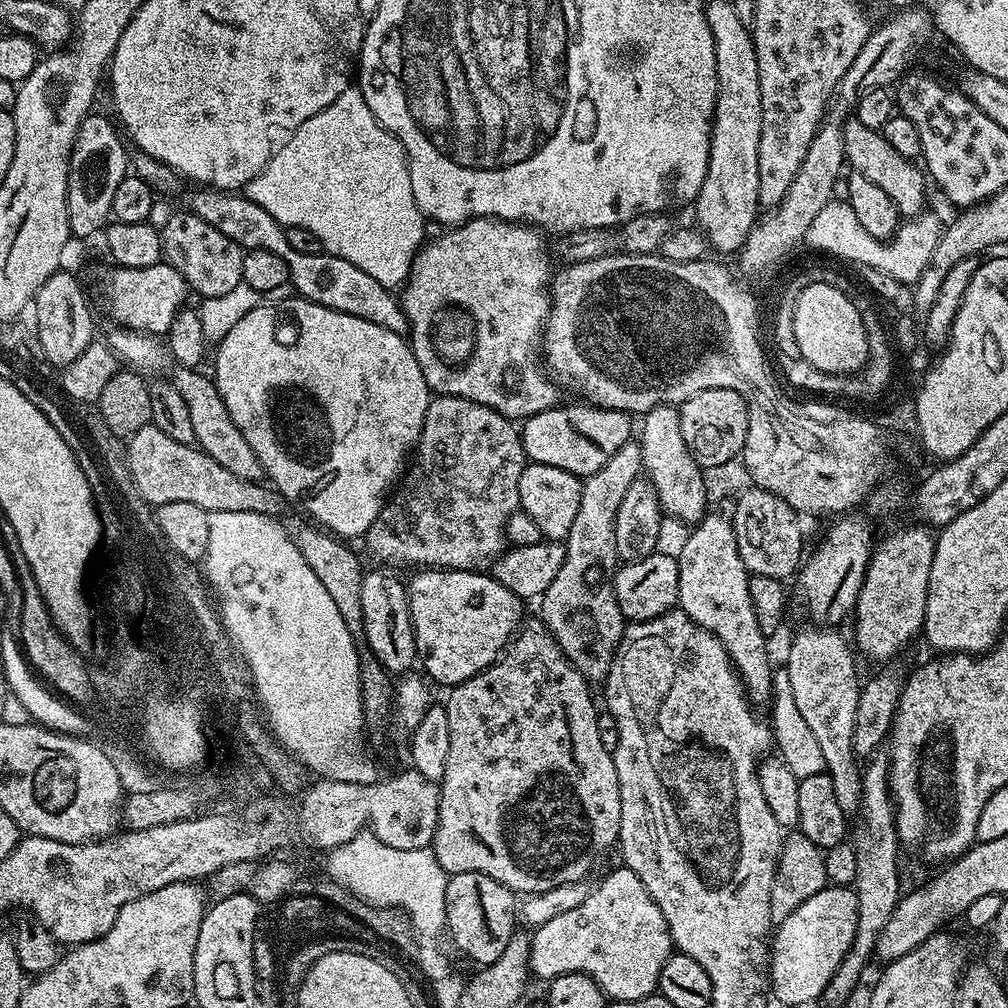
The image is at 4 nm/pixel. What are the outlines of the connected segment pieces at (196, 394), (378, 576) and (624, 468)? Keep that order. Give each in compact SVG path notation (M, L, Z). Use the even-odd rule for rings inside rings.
M174 367L170 373L172 385L182 394L190 409L190 422L194 425L194 438L201 452L205 452L218 466L226 466L230 474L236 475L243 480L255 480L257 482L265 479L262 462L258 462L258 454L250 450L250 442L242 438L242 430L234 426L230 418L230 410L226 410L226 402L222 402L222 394L218 394L218 386L211 375L203 376L202 371L193 370L191 367Z
M365 571L362 582L362 622L367 651L373 652L389 674L404 674L411 664L417 663L416 635L412 615L408 609L408 589L405 581L395 576L395 571Z
M629 442L622 446L622 450L614 453L594 475L581 483L582 498L578 502L578 514L574 514L574 526L570 526L570 534L563 541L562 570L558 570L554 582L546 586L544 595L538 600L539 619L544 621L565 658L592 686L607 680L612 659L616 657L616 648L626 627L611 583L595 584L592 575L603 560L617 559L614 530L618 506L622 506L622 498L626 498L626 490L630 490L635 480L641 479L643 466L639 443Z

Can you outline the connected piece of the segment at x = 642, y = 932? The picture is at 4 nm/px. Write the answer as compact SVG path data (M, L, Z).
M617 866L597 888L593 887L580 906L537 927L531 933L530 943L532 949L528 955L528 967L533 977L541 976L544 982L551 982L562 974L586 974L604 991L609 1001L637 1000L653 995L660 983L662 966L666 966L668 957L674 952L672 935L668 932L666 918L662 918L662 910L658 910L638 874L623 866Z

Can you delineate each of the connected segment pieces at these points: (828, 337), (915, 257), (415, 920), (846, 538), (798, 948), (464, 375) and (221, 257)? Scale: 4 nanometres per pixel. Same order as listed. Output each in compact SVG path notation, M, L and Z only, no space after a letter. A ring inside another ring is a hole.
M808 284L801 291L794 309L794 335L801 358L823 372L835 376L859 373L868 361L868 335L863 314L841 290L832 285Z
M833 198L816 217L810 222L806 237L806 244L817 248L820 252L829 252L840 260L849 260L852 266L865 264L896 278L898 282L915 285L916 280L926 270L930 262L930 254L934 254L934 246L940 240L942 223L936 216L921 214L905 219L896 229L896 235L885 242L871 236L867 230L858 223L854 210L843 199Z
M367 828L359 831L350 842L346 842L340 847L331 849L327 853L327 856L327 874L336 883L350 890L350 894L353 897L374 906L398 908L407 914L412 925L416 949L418 948L420 966L431 983L442 978L447 978L452 974L450 960L444 954L440 942L441 938L445 937L447 929L447 924L445 922L445 896L449 875L442 870L437 856L433 854L429 847L419 848L418 850L397 850L382 842L371 829Z
M848 514L837 520L840 521L825 534L824 541L816 548L816 553L803 561L798 573L804 608L820 626L840 626L836 624L853 615L874 547L872 528L866 521L859 520L856 514Z
M851 887L823 888L814 898L806 898L786 922L782 922L770 940L770 992L780 1004L808 1004L811 1000L819 1001L830 978L838 970L839 963L846 957L854 942L855 927L858 923L858 902L856 893Z
M478 216L475 220L467 220L464 224L449 227L441 232L444 233L434 237L433 240L431 237L412 259L412 268L408 271L408 279L402 288L402 293L404 292L402 303L408 319L407 335L410 337L410 347L426 378L429 389L441 396L461 396L478 402L482 406L490 406L495 412L507 416L513 422L523 422L534 414L545 412L547 408L557 407L556 388L558 389L558 384L555 379L546 375L545 369L542 367L540 349L544 326L548 322L550 281L554 276L554 271L552 272L551 266L548 265L550 248L547 243L544 245L545 233L535 226L511 220L494 220L490 216Z
M187 210L173 211L170 222L160 229L160 241L164 251L163 259L188 284L197 297L209 300L218 298L218 294L227 294L234 290L242 282L242 262L244 261L245 249L238 246L222 230L214 230L210 222L202 222L192 212Z

